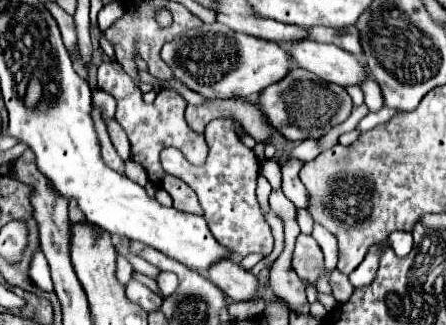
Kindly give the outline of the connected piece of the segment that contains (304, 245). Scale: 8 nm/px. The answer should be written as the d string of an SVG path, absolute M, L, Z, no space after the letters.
M299 235L293 251L293 269L303 281L317 281L323 273L323 253L311 235Z

